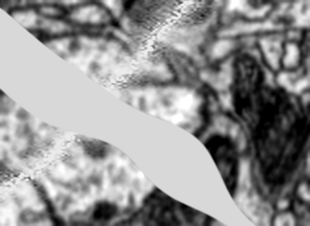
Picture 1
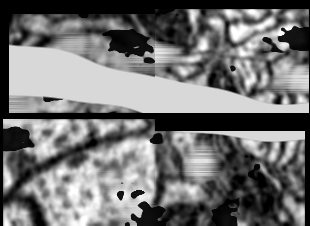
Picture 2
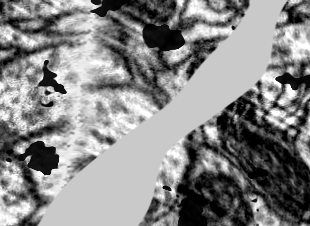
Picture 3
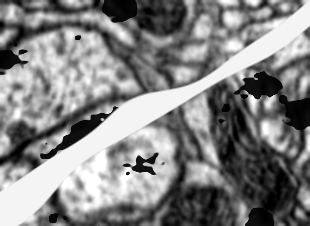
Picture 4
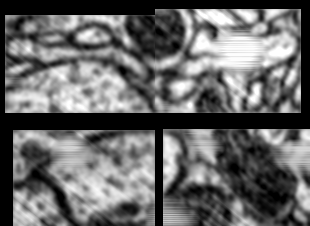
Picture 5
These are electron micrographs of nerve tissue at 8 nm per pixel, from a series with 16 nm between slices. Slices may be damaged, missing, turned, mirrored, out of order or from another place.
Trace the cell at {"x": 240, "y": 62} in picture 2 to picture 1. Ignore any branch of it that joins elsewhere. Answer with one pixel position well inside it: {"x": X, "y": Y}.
{"x": 270, "y": 44}

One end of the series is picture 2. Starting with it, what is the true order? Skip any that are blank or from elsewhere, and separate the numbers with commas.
2, 4, 5, 3, 1

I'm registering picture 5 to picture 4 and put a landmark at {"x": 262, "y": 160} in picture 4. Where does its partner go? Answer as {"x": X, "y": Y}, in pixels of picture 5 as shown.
{"x": 258, "y": 156}

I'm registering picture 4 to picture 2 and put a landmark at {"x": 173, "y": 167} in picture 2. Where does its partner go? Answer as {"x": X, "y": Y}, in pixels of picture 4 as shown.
{"x": 189, "y": 146}

